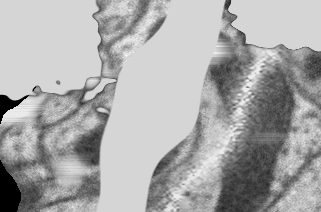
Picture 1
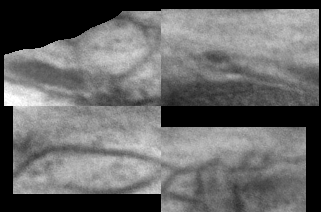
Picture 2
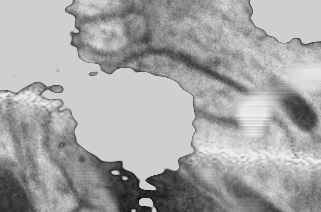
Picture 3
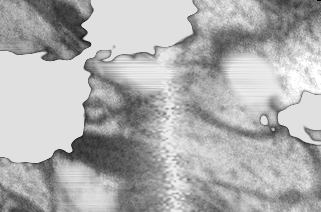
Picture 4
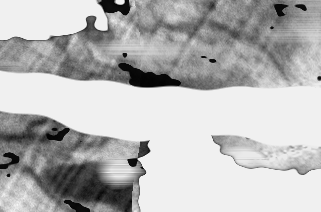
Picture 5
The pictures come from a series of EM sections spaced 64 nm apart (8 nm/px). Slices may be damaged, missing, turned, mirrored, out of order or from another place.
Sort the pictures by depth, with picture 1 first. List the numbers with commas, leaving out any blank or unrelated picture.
1, 5, 4, 2, 3

